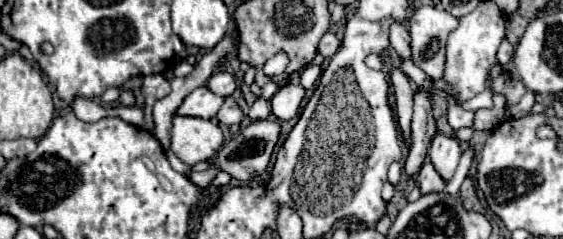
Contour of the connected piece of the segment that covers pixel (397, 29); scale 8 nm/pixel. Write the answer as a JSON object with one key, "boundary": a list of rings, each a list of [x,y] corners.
{"boundary":[[[393,24],[391,26],[391,34],[389,34],[389,40],[391,40],[391,46],[395,48],[395,52],[405,60],[411,60],[411,38],[409,38],[409,32],[405,28],[405,24]]]}

